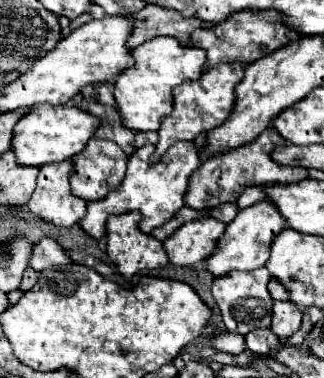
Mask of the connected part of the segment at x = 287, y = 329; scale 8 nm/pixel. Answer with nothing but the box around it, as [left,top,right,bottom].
[271,302,301,340]

